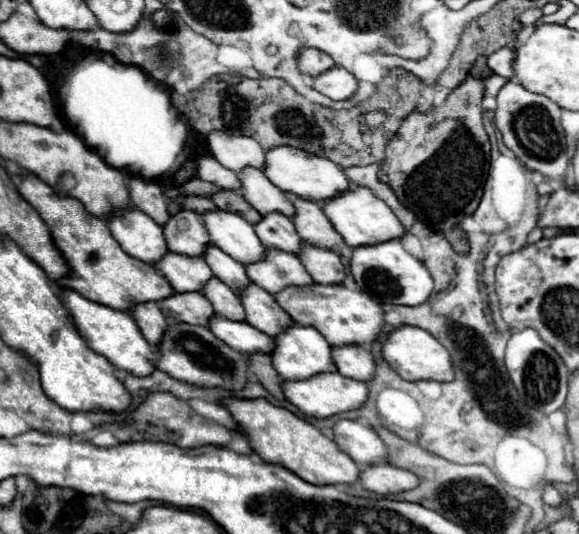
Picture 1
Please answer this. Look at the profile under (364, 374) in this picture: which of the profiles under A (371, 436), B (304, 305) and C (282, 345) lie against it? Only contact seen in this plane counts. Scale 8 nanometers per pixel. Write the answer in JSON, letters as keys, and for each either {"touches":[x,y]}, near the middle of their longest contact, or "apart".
{"A":"apart","B":{"touches":[350,345]},"C":{"touches":[334,359]}}

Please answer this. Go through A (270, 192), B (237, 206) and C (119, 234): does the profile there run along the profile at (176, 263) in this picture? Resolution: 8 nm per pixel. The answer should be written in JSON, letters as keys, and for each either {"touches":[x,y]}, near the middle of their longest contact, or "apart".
{"A":"apart","B":"apart","C":{"touches":[161,258]}}

